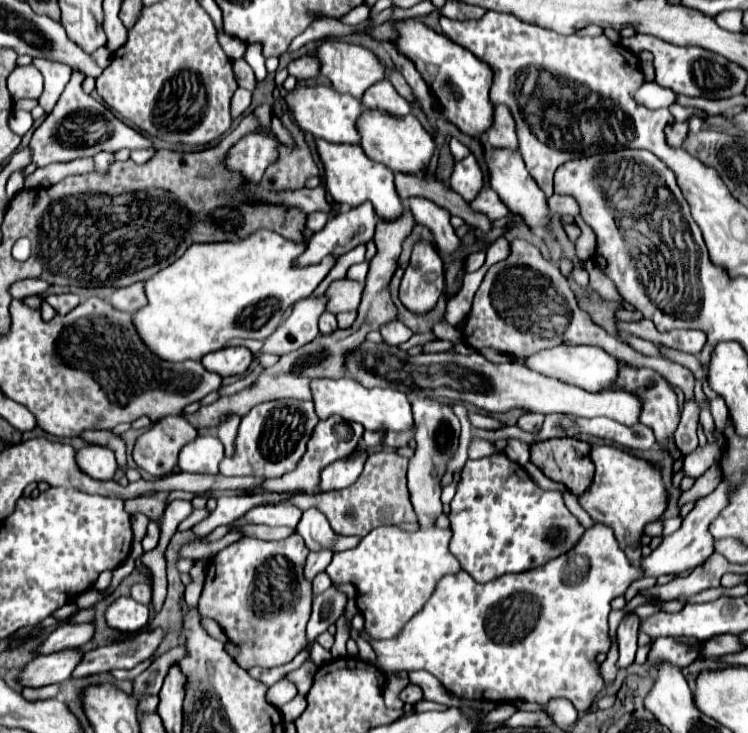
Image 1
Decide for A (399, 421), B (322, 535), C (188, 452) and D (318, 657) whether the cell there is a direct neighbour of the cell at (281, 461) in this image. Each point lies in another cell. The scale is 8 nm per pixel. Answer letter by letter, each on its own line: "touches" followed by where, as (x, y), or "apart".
A: touches (314, 409)
B: apart
C: touches (219, 465)
D: apart

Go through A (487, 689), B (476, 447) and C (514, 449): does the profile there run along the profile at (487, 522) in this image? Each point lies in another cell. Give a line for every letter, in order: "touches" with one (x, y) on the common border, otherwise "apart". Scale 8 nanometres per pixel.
A: touches (521, 571)
B: touches (482, 456)
C: touches (511, 459)

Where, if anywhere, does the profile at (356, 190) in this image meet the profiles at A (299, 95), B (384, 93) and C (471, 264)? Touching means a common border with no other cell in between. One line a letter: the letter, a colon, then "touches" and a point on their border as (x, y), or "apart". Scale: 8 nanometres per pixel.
A: touches (338, 142)
B: apart
C: apart

